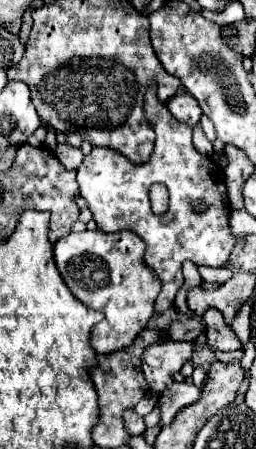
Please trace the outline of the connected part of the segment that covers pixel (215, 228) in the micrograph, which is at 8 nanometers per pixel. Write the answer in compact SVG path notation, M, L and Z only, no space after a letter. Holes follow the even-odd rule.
M151 83L145 93L145 117L157 135L151 159L143 165L133 165L113 149L93 147L91 155L85 157L77 169L77 183L99 231L115 233L127 229L145 241L145 261L161 279L155 311L165 313L183 287L183 261L190 260L197 266L221 267L233 251L235 237L229 231L231 207L221 165L195 151L191 127L175 121L169 109L157 101L155 91L155 83ZM153 183L161 183L169 191L169 209L163 215L151 211L149 187Z

